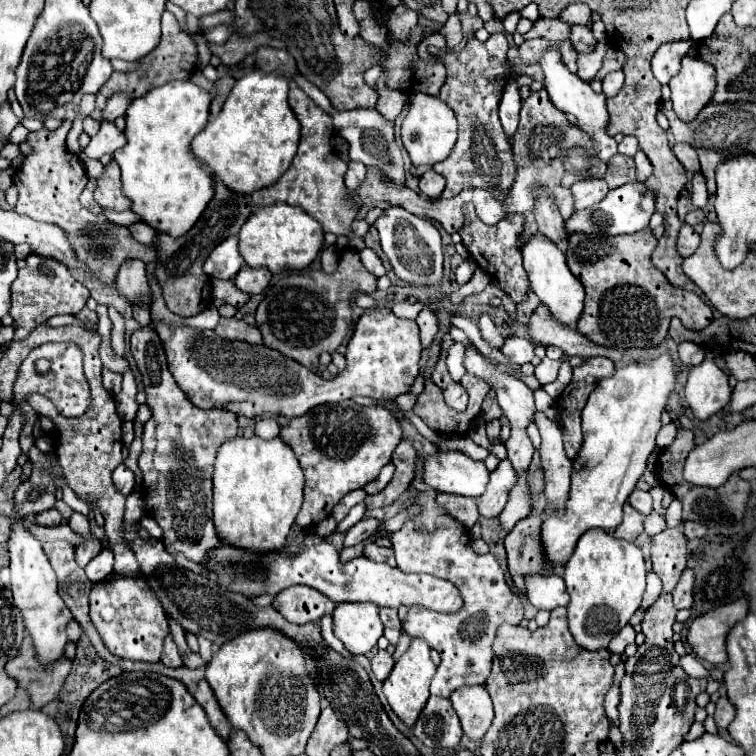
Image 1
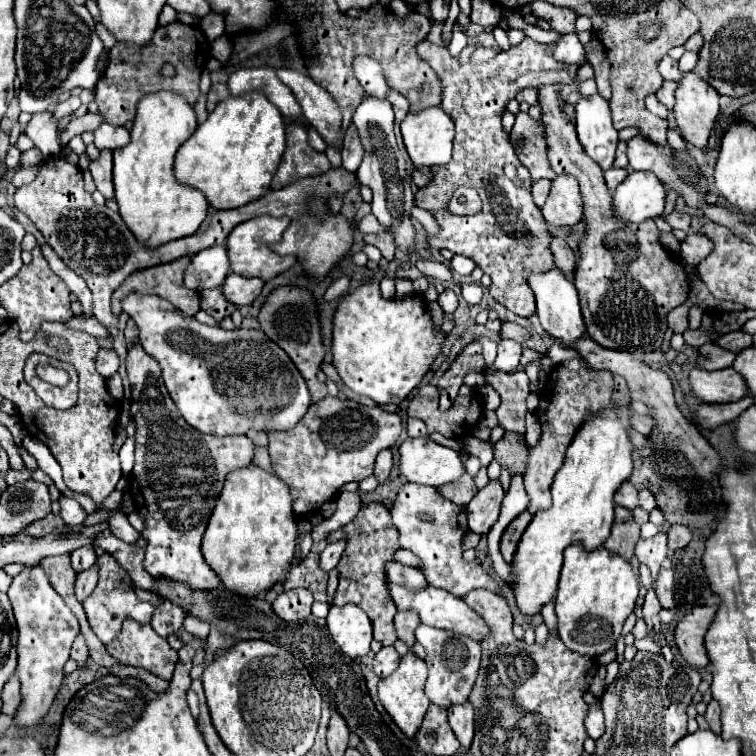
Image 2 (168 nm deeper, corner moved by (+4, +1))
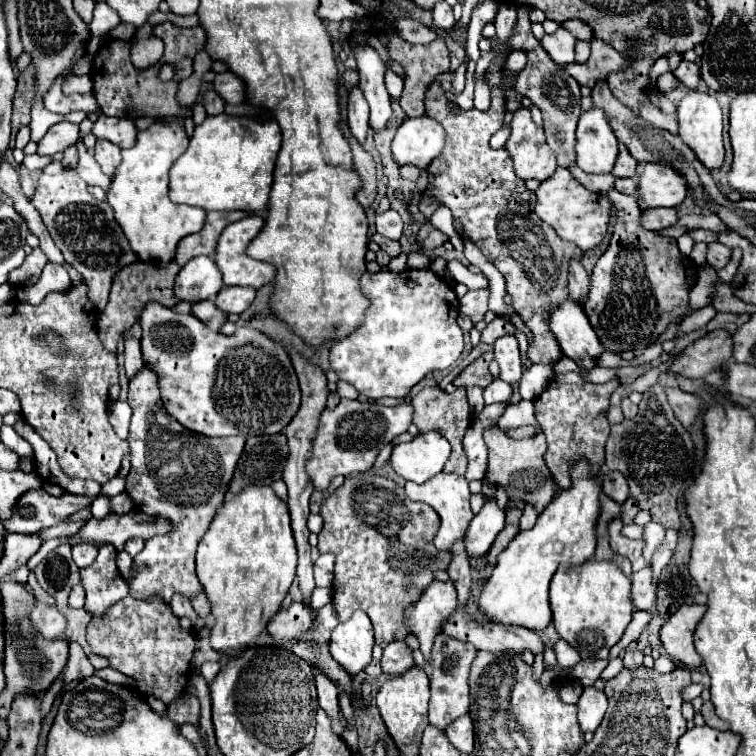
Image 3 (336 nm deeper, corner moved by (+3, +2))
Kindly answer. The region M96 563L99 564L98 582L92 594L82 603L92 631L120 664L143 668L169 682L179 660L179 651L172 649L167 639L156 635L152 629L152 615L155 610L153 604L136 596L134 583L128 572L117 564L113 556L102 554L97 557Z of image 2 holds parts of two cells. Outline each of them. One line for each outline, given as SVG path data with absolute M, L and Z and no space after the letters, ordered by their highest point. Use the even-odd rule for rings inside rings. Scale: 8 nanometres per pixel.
M102 554L97 557L96 563L99 564L99 579L92 594L88 595L82 606L92 631L102 644L107 645L120 635L123 624L128 619L142 625L151 624L155 608L151 602L142 601L136 596L134 583L128 572L117 564L113 556Z
M129 619L123 624L120 635L112 640L112 643L107 644L106 648L108 652L112 653L112 656L115 656L116 660L120 661L120 664L143 668L168 682L172 678L179 660L179 651L172 649L167 639L156 635L151 624L142 625Z

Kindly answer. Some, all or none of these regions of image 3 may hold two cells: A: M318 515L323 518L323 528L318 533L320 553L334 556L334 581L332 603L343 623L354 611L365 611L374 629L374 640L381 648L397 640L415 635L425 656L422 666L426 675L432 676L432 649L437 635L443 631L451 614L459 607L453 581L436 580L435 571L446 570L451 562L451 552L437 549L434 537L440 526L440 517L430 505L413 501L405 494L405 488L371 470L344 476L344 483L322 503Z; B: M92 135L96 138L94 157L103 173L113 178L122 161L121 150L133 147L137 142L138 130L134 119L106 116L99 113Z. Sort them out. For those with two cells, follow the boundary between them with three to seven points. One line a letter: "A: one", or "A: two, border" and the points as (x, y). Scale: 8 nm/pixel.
A: two, border (436, 580), (433, 580), (424, 589), (416, 602), (405, 611), (405, 620), (411, 633)
B: two, border (96, 140), (99, 138), (110, 140), (121, 149)

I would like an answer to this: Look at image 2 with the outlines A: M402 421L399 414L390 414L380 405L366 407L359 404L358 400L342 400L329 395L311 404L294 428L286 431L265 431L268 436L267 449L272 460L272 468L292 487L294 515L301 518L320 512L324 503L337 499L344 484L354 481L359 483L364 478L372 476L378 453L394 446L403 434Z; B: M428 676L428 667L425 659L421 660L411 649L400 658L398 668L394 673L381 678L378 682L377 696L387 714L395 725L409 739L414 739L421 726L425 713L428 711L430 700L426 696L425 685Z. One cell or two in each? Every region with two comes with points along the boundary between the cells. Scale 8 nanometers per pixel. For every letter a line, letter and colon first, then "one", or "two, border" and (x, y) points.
A: one
B: one

